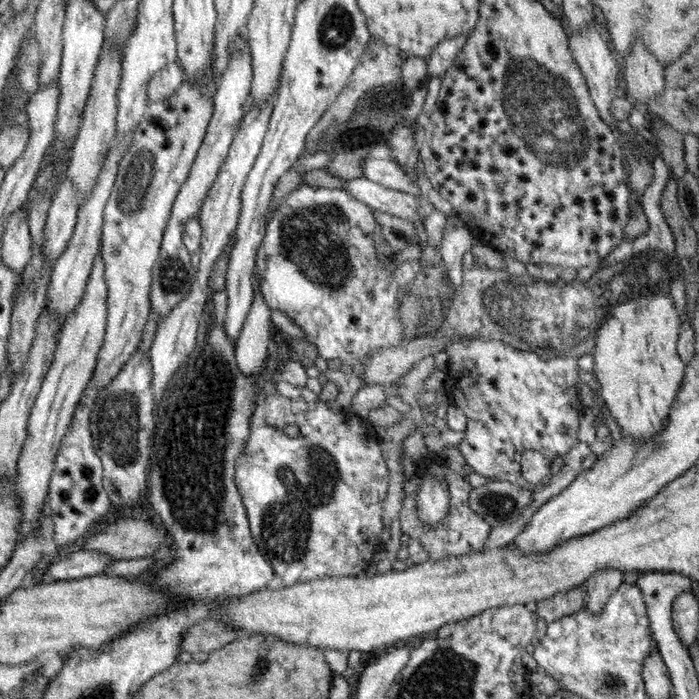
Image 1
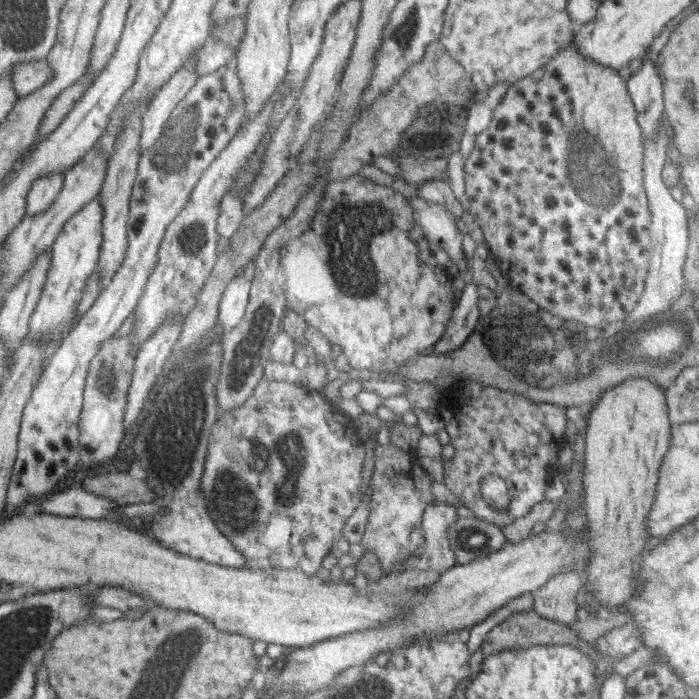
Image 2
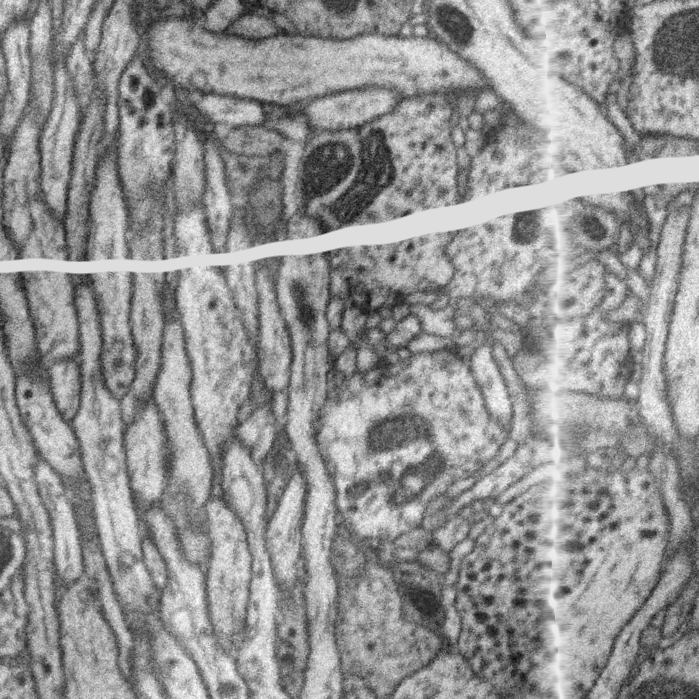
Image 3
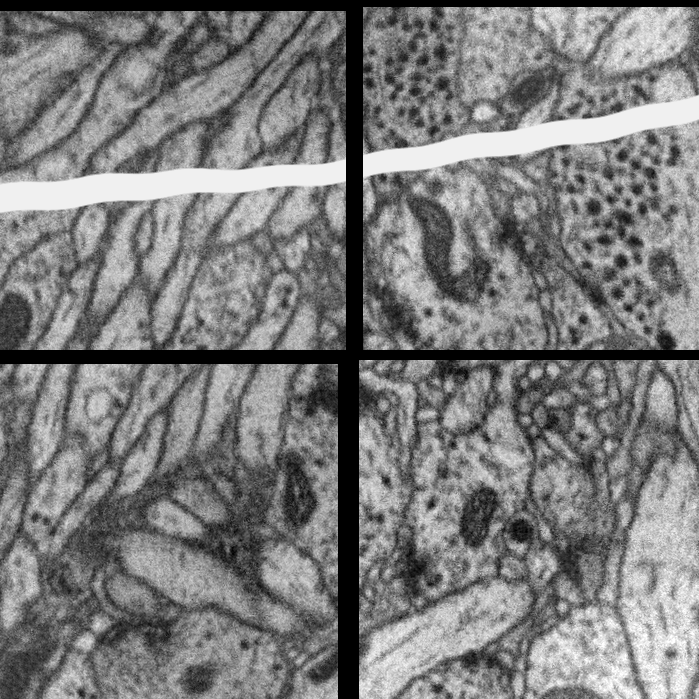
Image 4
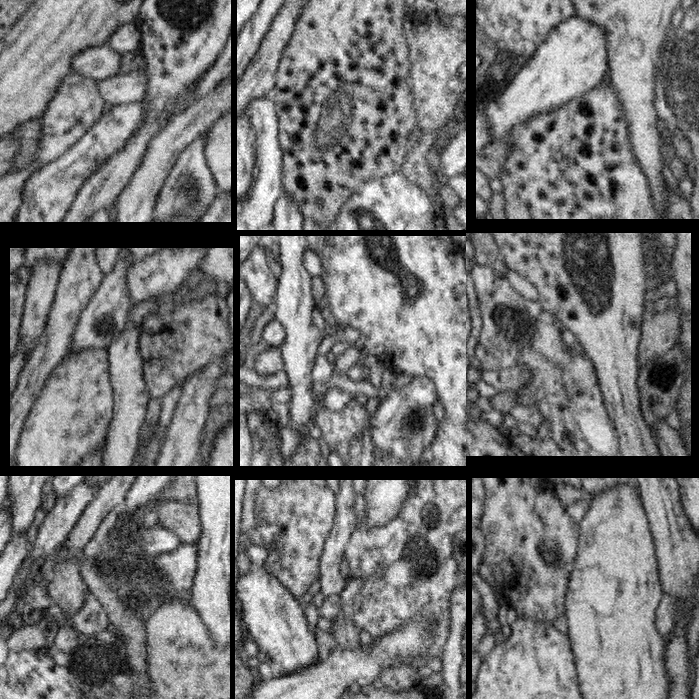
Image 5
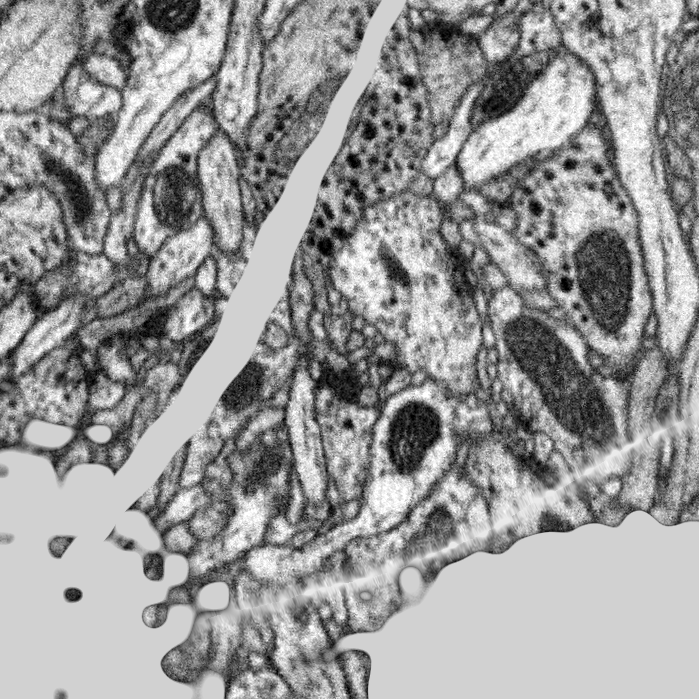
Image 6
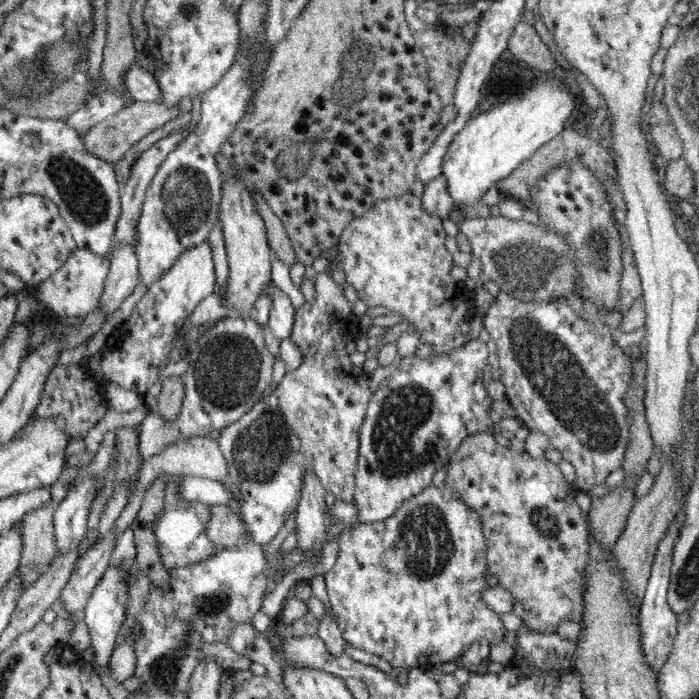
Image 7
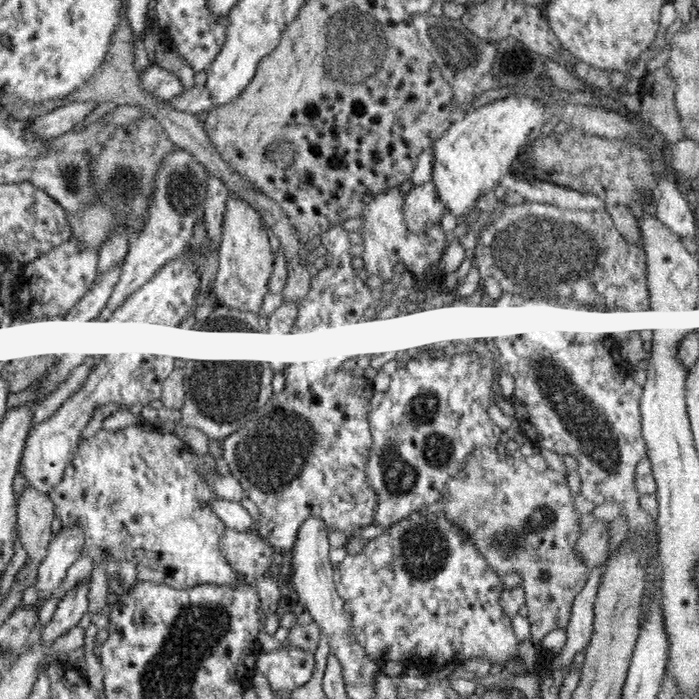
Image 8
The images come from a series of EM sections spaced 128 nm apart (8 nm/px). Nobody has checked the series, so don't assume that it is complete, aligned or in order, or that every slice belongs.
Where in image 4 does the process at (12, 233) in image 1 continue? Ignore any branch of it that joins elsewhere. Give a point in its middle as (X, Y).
(89, 232)

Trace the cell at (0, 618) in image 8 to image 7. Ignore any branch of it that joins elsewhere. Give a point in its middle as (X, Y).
(40, 549)

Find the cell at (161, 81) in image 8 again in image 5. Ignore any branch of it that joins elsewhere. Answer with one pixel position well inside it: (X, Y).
(101, 63)

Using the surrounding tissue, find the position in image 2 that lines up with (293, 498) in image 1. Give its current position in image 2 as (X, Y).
(261, 481)

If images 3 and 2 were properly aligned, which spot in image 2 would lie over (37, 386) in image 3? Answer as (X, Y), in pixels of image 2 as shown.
(13, 201)

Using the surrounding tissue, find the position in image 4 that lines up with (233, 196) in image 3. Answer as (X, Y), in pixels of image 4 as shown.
(180, 429)

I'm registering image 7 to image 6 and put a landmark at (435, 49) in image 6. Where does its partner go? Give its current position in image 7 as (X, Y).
(430, 41)

